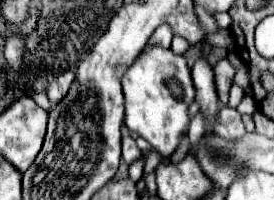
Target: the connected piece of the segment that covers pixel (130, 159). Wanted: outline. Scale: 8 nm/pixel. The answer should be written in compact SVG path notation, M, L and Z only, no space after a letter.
M125 134L125 136L123 136L123 160L125 160L127 164L133 164L133 162L139 160L139 158L141 158L141 150L139 150L139 146L135 144L133 136Z

